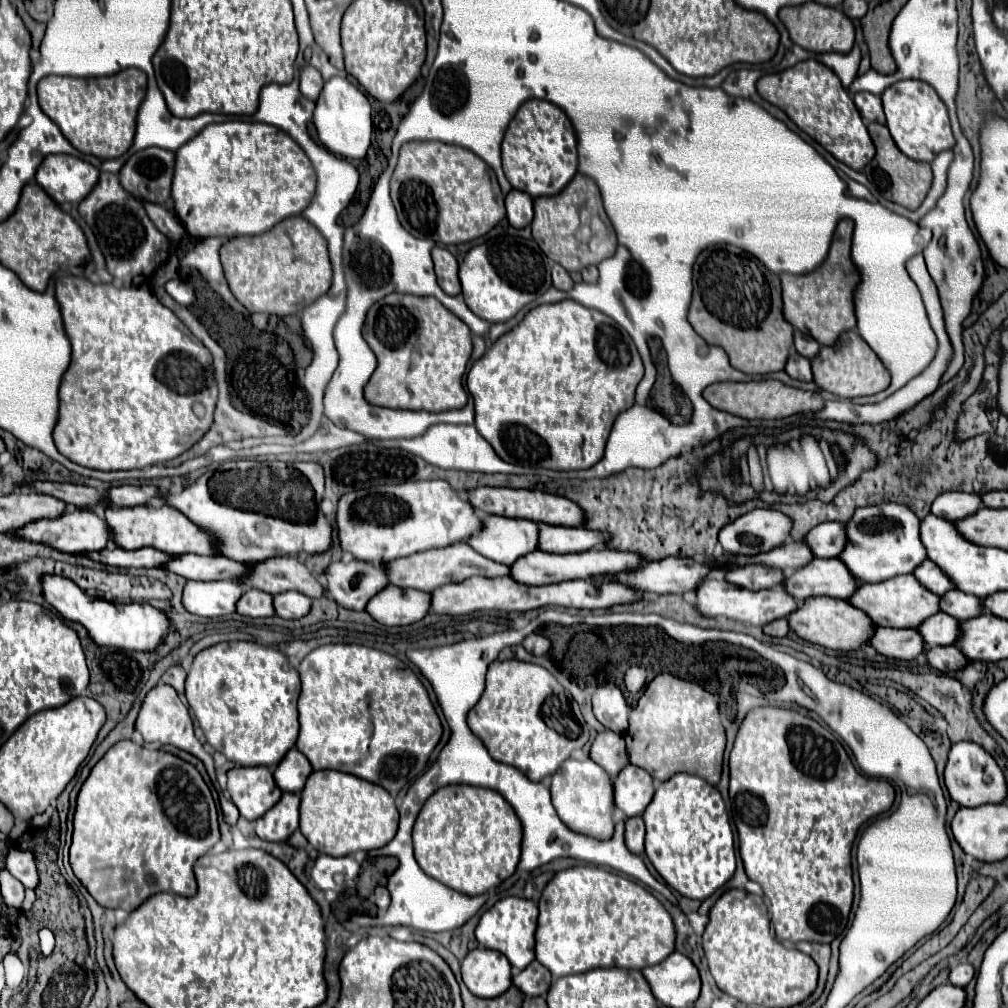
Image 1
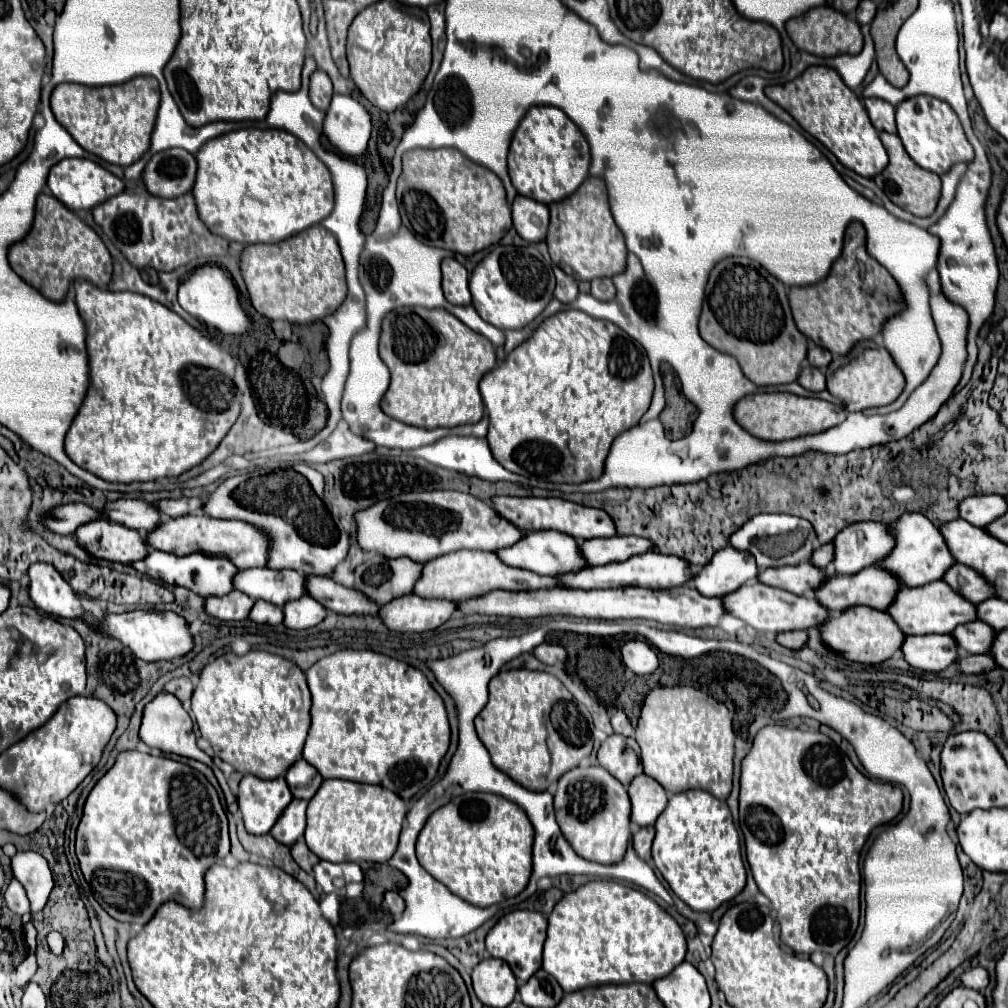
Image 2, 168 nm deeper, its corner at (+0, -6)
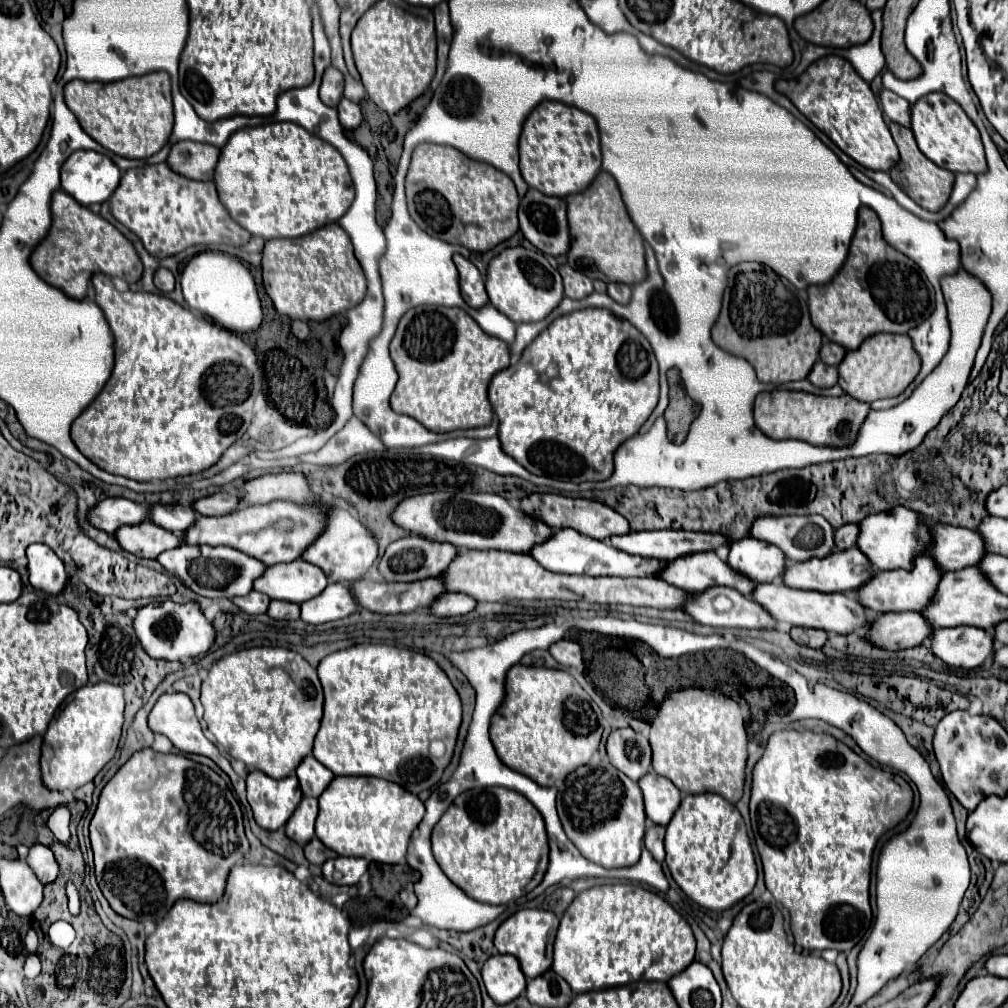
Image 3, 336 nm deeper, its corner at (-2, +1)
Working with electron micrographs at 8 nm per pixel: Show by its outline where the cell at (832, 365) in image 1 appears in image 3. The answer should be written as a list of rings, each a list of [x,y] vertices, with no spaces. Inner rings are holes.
[[[877,333],[871,335],[863,345],[855,351],[847,351],[845,359],[839,363],[839,387],[865,403],[873,403],[875,399],[887,399],[901,395],[909,383],[917,377],[921,369],[921,359],[913,349],[909,335],[893,335],[893,333]]]

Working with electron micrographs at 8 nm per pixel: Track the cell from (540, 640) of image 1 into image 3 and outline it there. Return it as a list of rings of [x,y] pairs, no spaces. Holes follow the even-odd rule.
[[[557,641],[555,645],[551,645],[549,653],[567,667],[581,667],[583,665],[583,655],[581,655],[581,645],[575,641]]]

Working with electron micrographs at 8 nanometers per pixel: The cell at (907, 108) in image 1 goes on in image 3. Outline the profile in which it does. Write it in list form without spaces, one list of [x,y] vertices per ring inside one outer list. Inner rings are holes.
[[[929,93],[911,107],[911,129],[919,149],[935,165],[949,169],[953,173],[979,175],[987,171],[983,143],[981,143],[977,127],[969,121],[961,105],[951,101],[951,97],[947,97],[945,93]]]

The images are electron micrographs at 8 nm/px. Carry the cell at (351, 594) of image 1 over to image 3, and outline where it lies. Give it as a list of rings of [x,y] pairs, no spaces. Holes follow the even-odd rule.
[[[409,535],[387,547],[385,555],[379,559],[377,569],[385,575],[387,581],[417,581],[419,577],[437,577],[457,555],[459,547],[451,543],[439,543],[421,535]]]

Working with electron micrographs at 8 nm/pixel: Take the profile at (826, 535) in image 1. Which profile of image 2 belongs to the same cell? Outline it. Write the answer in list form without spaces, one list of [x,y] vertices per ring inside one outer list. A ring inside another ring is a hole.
[[[857,522],[833,538],[833,566],[837,574],[855,574],[879,562],[893,548],[893,538],[881,522]]]

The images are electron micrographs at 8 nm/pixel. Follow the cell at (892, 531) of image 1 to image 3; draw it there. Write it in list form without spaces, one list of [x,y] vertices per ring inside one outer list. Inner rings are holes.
[[[935,525],[935,533],[939,533],[939,541],[935,541],[935,549],[929,549],[927,553],[931,553],[931,557],[943,565],[943,571],[957,571],[979,565],[987,553],[985,539],[977,531]]]

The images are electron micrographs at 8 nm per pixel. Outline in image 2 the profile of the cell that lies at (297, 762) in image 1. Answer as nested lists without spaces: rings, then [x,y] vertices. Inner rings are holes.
[[[299,758],[287,770],[285,778],[287,778],[287,786],[289,786],[291,794],[293,794],[293,798],[299,798],[299,800],[309,800],[323,782],[321,774],[317,774],[315,768],[303,758]]]

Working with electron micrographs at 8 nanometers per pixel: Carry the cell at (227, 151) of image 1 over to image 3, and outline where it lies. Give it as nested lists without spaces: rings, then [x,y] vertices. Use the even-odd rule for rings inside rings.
[[[269,123],[261,127],[245,127],[233,133],[221,149],[219,165],[215,169],[215,185],[229,215],[251,235],[259,235],[263,239],[301,237],[313,233],[323,225],[339,221],[355,199],[353,179],[343,155],[297,123]]]

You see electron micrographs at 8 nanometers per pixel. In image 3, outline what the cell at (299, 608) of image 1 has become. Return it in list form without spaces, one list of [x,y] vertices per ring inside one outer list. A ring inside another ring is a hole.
[[[329,583],[319,597],[313,597],[301,605],[301,619],[305,623],[319,625],[349,617],[357,611],[357,607],[359,603],[351,587],[345,587],[343,583]]]

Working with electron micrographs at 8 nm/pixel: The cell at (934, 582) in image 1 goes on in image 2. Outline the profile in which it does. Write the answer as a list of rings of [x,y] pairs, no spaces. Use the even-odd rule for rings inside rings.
[[[953,564],[941,578],[945,584],[949,584],[955,592],[961,592],[961,596],[973,604],[979,604],[981,600],[987,600],[993,596],[993,590],[985,580],[973,572],[971,568],[965,568],[963,564]]]

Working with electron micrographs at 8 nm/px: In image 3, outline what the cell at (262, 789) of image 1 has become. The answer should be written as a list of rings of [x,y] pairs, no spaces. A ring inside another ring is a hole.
[[[251,771],[247,777],[247,801],[263,829],[277,831],[285,827],[301,799],[303,793],[295,775],[275,781],[261,771]]]

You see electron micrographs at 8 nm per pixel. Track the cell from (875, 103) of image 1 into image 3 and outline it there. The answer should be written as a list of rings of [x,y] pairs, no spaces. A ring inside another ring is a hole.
[[[883,91],[881,93],[881,107],[883,107],[883,113],[891,121],[905,125],[905,127],[911,125],[911,103],[905,101],[903,97],[895,95],[893,91]]]

